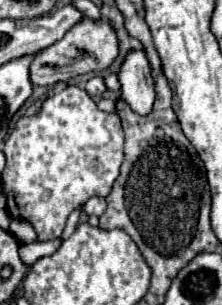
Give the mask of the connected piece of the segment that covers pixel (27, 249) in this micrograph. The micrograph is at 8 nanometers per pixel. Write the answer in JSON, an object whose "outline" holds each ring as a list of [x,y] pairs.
{"outline":[[[52,239],[52,241],[44,241],[44,243],[40,243],[40,241],[22,243],[18,247],[18,255],[26,267],[32,267],[32,263],[36,263],[38,259],[52,255],[60,247],[60,243],[62,243],[62,239]]]}

